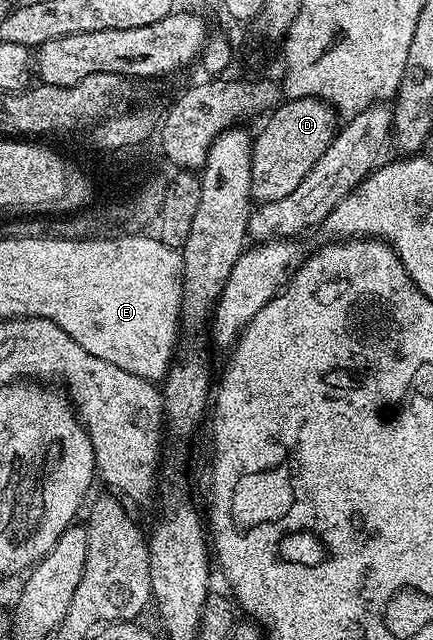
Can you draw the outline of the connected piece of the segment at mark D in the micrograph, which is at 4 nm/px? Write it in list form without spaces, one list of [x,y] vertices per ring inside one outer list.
[[[286,98],[277,109],[271,112],[261,121],[262,129],[258,136],[252,140],[252,168],[251,168],[251,197],[259,205],[268,202],[280,202],[320,162],[320,154],[328,150],[328,146],[334,141],[336,131],[336,113],[325,100],[308,98]]]

